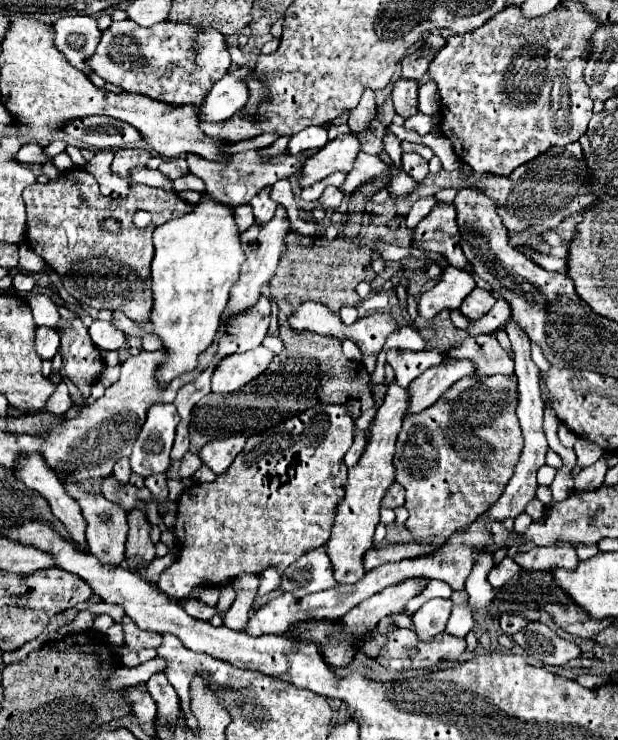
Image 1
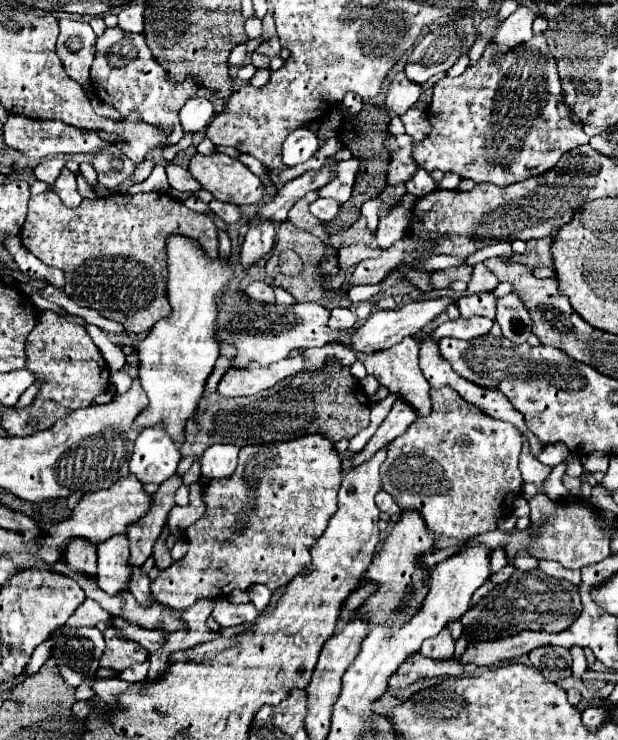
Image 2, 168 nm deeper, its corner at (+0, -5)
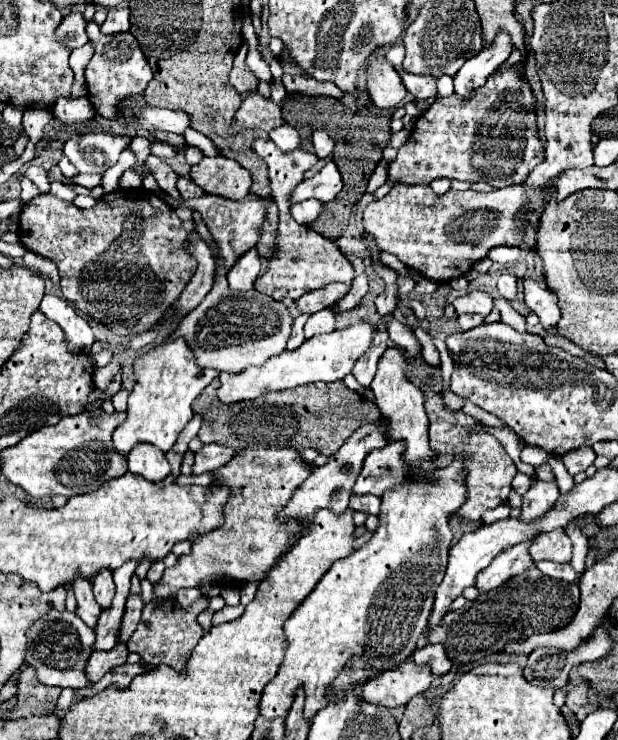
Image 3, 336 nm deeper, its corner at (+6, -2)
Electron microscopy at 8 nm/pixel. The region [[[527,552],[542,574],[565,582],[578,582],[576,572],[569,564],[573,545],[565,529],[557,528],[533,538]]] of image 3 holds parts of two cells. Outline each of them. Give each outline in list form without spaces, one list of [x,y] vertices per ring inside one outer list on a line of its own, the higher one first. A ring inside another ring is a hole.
[[[557,528],[550,532],[544,532],[537,538],[533,538],[527,547],[529,558],[535,562],[551,561],[559,564],[570,563],[573,545],[565,533],[565,529]]]
[[[541,561],[535,562],[535,566],[538,568],[539,572],[550,578],[571,583],[578,582],[576,572],[569,563],[559,564],[558,562]]]

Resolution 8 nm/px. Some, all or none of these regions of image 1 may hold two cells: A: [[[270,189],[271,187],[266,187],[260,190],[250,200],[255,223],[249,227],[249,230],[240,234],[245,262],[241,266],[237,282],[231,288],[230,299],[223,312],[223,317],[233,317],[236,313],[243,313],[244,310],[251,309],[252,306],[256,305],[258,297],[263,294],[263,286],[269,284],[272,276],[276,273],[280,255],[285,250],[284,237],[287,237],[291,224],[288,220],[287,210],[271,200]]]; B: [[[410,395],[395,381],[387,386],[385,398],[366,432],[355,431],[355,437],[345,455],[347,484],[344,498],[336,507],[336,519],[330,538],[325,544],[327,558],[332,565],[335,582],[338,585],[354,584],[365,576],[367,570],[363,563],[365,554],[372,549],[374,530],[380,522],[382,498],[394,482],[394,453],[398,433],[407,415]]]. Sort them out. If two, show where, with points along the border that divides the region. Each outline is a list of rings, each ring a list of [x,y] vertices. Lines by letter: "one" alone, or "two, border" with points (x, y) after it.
A: two, border (279, 205), (267, 222), (255, 223)
B: two, border (366, 432), (366, 445), (363, 452), (357, 461), (347, 469)

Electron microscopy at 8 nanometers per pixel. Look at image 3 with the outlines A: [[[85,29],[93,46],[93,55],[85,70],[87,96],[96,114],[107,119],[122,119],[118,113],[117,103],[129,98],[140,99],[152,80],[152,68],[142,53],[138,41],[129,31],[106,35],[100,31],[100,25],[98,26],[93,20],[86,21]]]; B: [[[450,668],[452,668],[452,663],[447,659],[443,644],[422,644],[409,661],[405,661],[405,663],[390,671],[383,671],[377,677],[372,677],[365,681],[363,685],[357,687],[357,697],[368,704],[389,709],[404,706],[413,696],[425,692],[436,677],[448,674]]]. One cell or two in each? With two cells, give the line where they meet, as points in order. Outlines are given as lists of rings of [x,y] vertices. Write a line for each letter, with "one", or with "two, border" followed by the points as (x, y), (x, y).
A: one
B: two, border (411, 658), (416, 663), (427, 665), (430, 674), (434, 678)

